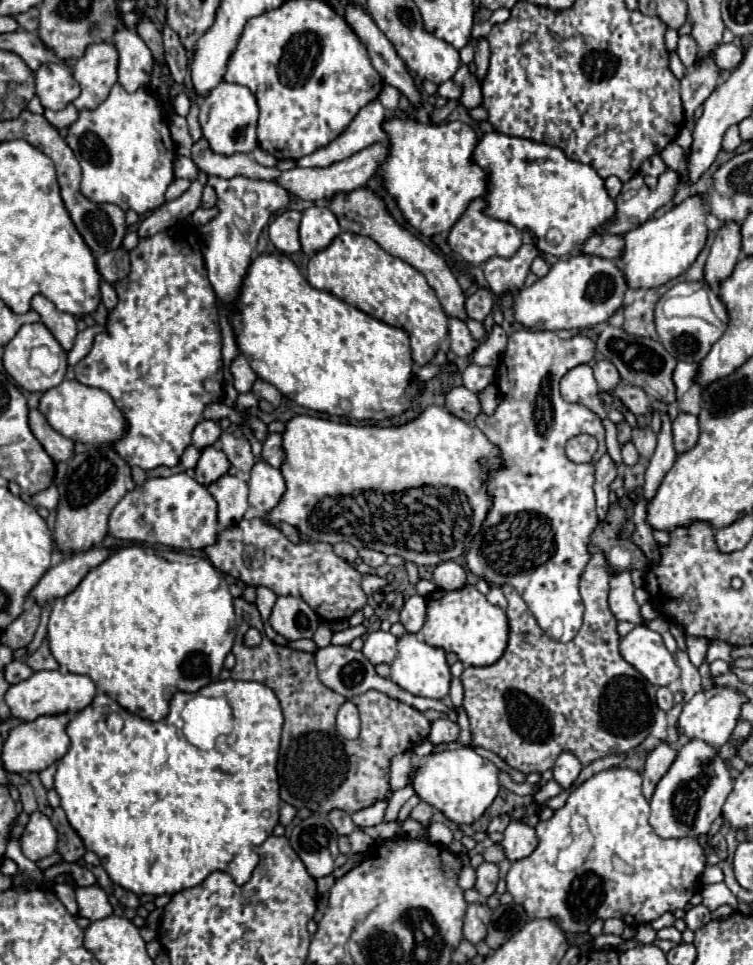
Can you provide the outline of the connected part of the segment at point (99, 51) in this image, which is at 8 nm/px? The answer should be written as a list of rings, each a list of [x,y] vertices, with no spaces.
[[[109,42],[91,44],[73,66],[73,78],[81,86],[81,96],[73,100],[77,110],[97,108],[117,82],[117,50]]]

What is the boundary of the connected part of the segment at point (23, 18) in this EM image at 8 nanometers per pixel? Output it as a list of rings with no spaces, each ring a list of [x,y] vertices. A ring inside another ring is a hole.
[[[31,8],[29,12],[21,12],[17,16],[13,16],[15,22],[19,24],[19,28],[27,30],[27,32],[35,32],[37,30],[37,24],[39,24],[39,10],[37,8]]]

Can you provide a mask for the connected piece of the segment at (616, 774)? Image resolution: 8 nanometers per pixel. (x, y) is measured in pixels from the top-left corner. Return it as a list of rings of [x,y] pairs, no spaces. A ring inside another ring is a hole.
[[[609,768],[609,770],[603,770],[595,776],[591,776],[589,780],[585,780],[579,788],[575,788],[567,800],[567,804],[563,808],[559,808],[553,818],[545,820],[545,822],[539,822],[535,826],[537,830],[537,836],[539,836],[539,844],[537,848],[523,860],[517,860],[513,862],[509,874],[507,874],[507,892],[513,896],[513,902],[515,904],[521,904],[529,916],[529,920],[535,920],[535,918],[549,918],[553,920],[563,932],[573,932],[573,934],[581,934],[581,932],[587,932],[589,926],[595,922],[595,920],[607,920],[607,918],[619,918],[623,920],[627,926],[637,926],[637,924],[649,924],[653,920],[657,920],[661,914],[665,912],[675,912],[677,908],[685,908],[687,902],[691,900],[691,896],[697,892],[697,878],[703,874],[703,868],[705,868],[705,850],[701,848],[701,844],[697,842],[697,838],[691,838],[691,836],[685,836],[685,838],[677,838],[677,840],[665,840],[665,838],[659,838],[655,834],[655,830],[651,828],[651,824],[647,822],[649,818],[649,802],[645,800],[643,792],[641,792],[641,774],[639,772],[633,772],[629,768]],[[573,818],[581,818],[581,824],[575,824],[573,826]],[[613,856],[617,858],[623,858],[623,864],[627,864],[633,872],[627,874],[627,872],[621,872],[613,866]]]

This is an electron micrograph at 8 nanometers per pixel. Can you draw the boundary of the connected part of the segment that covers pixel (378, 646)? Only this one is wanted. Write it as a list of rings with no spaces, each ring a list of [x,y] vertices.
[[[383,630],[369,632],[361,652],[375,666],[377,664],[391,664],[397,656],[397,638],[391,632],[383,632]]]

